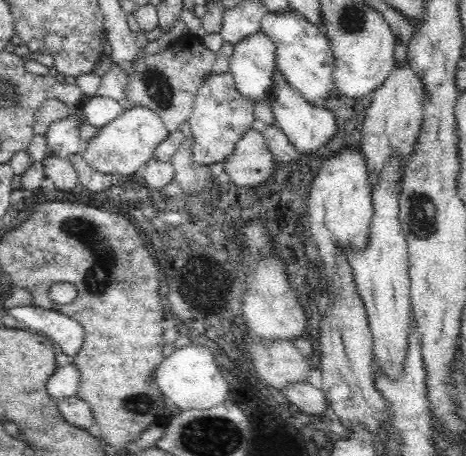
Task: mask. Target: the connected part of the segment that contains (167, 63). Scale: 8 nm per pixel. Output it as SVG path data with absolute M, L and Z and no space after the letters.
M188 32L160 53L145 54L143 58L136 56L130 62L134 72L127 75L126 99L132 107L146 107L157 114L169 134L177 132L180 124L188 121L198 88L212 73L215 53L208 50L202 38Z

